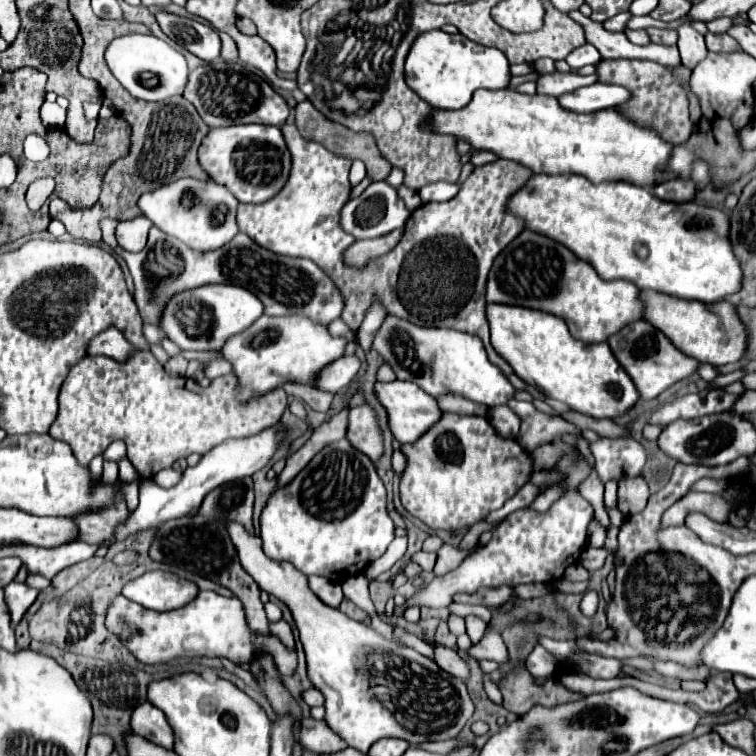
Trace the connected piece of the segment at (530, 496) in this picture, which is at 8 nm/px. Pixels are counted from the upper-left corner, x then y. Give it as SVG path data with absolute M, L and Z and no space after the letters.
M527 483L513 499L509 499L501 509L493 511L485 521L489 521L489 523L493 523L493 521L503 521L503 519L505 519L507 515L511 515L513 511L519 511L519 509L529 507L529 505L535 501L537 495L539 495L539 487L533 485L533 483Z

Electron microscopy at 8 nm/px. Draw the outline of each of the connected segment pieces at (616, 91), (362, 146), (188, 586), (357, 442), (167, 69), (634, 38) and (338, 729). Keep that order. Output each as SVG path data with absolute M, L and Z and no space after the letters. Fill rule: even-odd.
M593 83L557 97L561 107L575 113L593 113L593 111L609 109L625 103L627 99L629 99L627 89L619 85L605 85L605 83Z
M309 101L299 103L295 107L295 111L297 111L295 125L297 125L297 129L301 131L301 135L305 139L317 141L317 143L325 145L325 149L329 149L335 155L341 155L341 157L347 157L347 159L361 159L365 163L365 167L367 167L367 177L371 177L371 181L383 181L389 175L391 165L389 165L387 159L381 159L381 153L377 151L377 145L373 143L373 137L371 135L353 133L347 127L341 127L339 123L333 123L333 121L325 119L325 115L321 115Z
M149 571L123 589L123 597L153 611L181 609L191 603L197 593L199 587L195 583L165 571Z
M351 407L347 417L347 439L349 443L365 453L371 461L377 461L383 453L383 437L371 407Z
M129 33L123 37L115 37L107 49L105 49L105 63L109 71L115 75L115 79L137 99L145 101L161 101L171 95L181 95L189 77L189 67L185 57L175 51L169 43L153 37L153 35L141 35L141 33ZM143 73L153 73L157 77L155 87L145 87L141 81Z
M625 29L625 35L635 45L647 45L649 43L649 37L647 37L647 33L643 29Z
M227 521L225 527L241 567L255 579L261 591L289 607L305 647L307 677L325 697L325 721L349 747L367 753L383 737L399 737L411 745L447 741L467 725L473 715L473 703L461 679L441 671L437 663L411 647L387 641L371 627L325 605L309 589L301 571L287 561L269 559L263 553L261 537L249 533L241 523Z

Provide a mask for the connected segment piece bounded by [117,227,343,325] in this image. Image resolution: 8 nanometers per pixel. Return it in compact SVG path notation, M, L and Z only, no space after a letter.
M151 227L149 241L143 251L117 253L125 259L135 281L135 299L143 323L159 325L159 317L165 303L177 291L225 281L229 285L241 285L255 293L265 307L265 315L305 315L311 321L323 325L329 325L341 315L341 295L337 295L333 281L313 261L275 255L259 247L245 233L237 233L225 247L201 253L189 249L179 239L171 239L161 229Z

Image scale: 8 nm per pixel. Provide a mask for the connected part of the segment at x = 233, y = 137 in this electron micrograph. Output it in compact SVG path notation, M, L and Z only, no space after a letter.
M257 125L209 129L199 147L199 163L211 181L225 185L241 203L269 201L283 189L291 171L291 155L283 141L281 129Z

